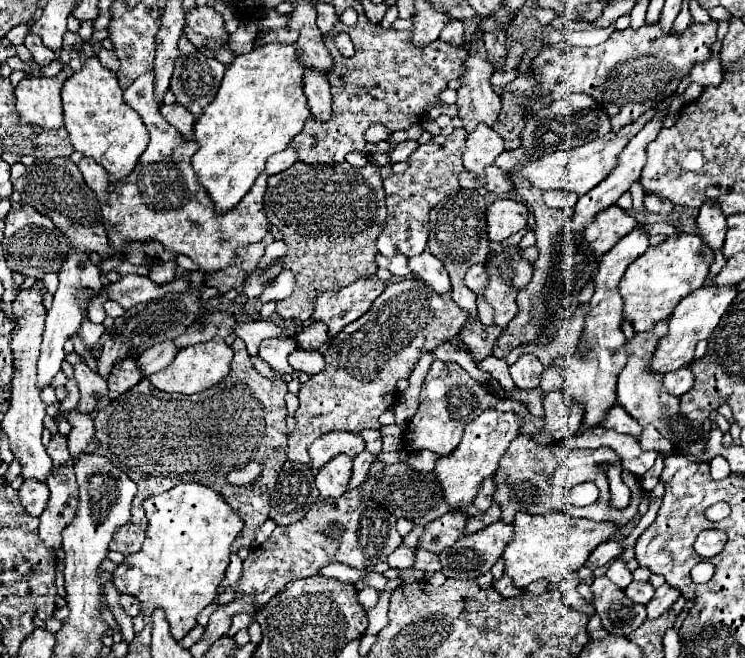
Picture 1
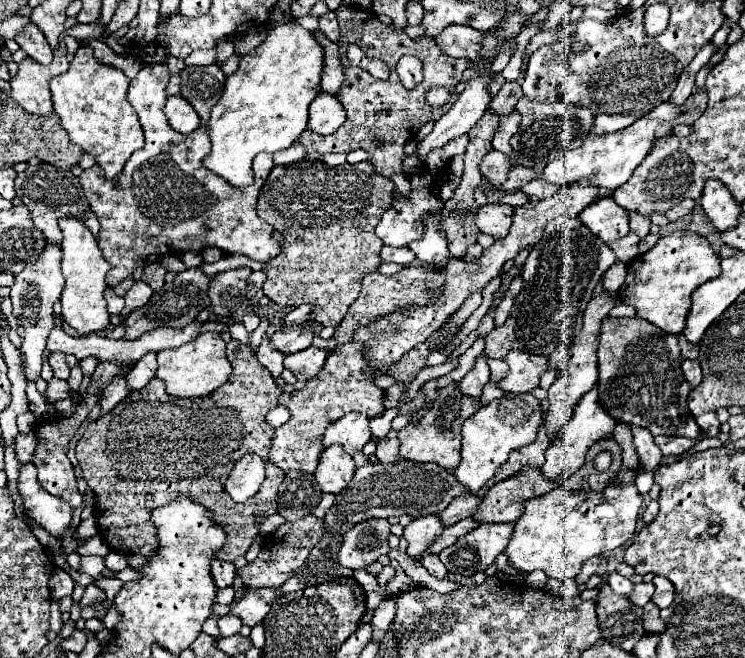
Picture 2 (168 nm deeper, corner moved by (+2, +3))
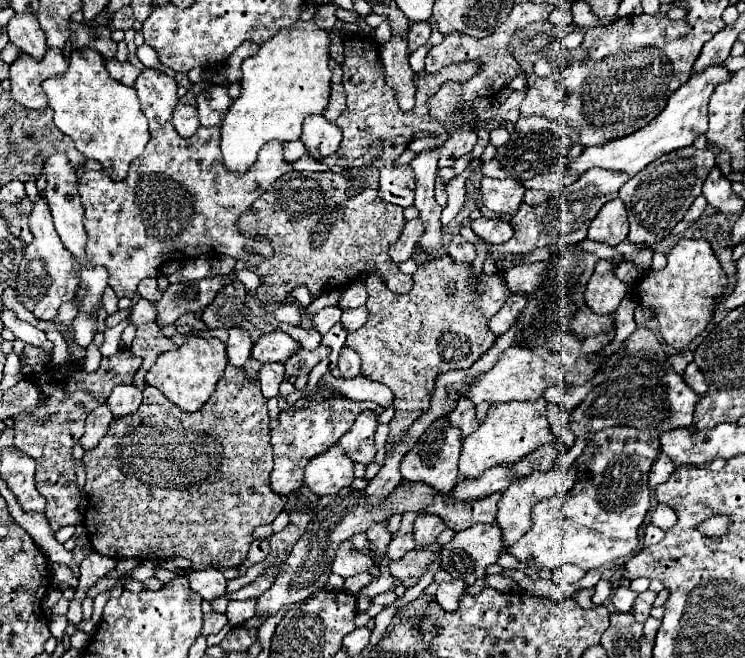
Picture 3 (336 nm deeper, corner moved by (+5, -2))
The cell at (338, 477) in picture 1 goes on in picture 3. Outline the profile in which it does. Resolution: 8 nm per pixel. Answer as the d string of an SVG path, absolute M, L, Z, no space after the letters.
M339 446L315 456L305 468L305 484L317 496L337 494L341 488L351 486L353 478L353 462L347 460Z

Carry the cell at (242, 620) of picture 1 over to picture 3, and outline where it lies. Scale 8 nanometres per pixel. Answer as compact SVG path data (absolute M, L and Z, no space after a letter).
M217 612L205 614L205 616L203 616L203 634L205 634L205 636L217 634L217 632L223 630L225 624L227 624L227 616L225 616L225 614L217 614Z

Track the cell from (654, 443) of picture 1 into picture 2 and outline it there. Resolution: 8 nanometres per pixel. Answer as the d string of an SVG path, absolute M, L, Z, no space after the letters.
M654 437L656 445L662 449L664 455L682 455L686 451L690 451L698 441L694 439L686 439L686 437Z

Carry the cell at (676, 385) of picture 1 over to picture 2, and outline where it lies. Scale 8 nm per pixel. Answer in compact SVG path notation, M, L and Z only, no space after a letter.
M684 359L684 363L682 363L682 371L684 371L686 381L688 381L692 387L698 387L698 385L700 385L700 381L702 381L702 369L700 369L698 359L694 359L694 361Z

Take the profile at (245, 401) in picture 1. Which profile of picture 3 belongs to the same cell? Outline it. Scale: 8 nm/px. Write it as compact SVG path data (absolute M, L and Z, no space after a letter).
M227 364L223 378L217 384L217 390L213 392L211 400L203 404L197 412L183 412L171 400L167 400L157 388L145 386L143 388L143 402L135 414L113 418L109 424L109 432L103 436L103 440L83 456L85 472L87 472L87 510L85 510L85 532L87 540L93 546L95 552L115 558L115 560L125 560L125 558L139 558L139 560L171 560L171 558L187 558L191 562L191 570L203 570L209 566L215 566L219 570L225 568L237 568L249 550L249 544L253 540L253 530L261 524L271 524L279 512L283 512L283 496L275 494L269 484L269 472L271 472L271 444L269 444L269 414L267 414L267 398L261 394L259 380L257 378L247 378L245 368Z

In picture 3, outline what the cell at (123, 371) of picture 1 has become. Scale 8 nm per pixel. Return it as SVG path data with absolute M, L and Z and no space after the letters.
M99 404L99 408L95 408L89 416L87 416L87 426L85 426L85 434L81 436L81 444L85 450L91 450L99 444L99 440L107 434L109 422L113 420L113 414L109 410L107 404Z

